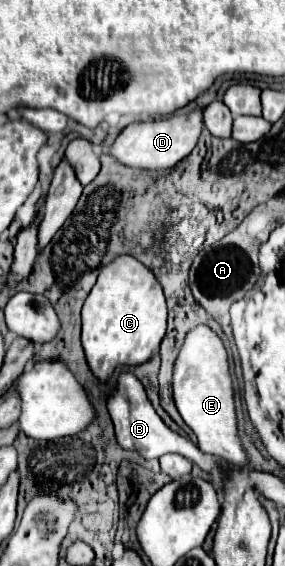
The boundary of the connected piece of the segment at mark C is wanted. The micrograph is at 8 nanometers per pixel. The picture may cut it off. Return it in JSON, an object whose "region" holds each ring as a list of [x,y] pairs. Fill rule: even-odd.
{"region":[[[118,256],[98,274],[82,308],[82,344],[98,380],[112,376],[116,366],[142,364],[166,334],[166,298],[156,276],[134,256]]]}

